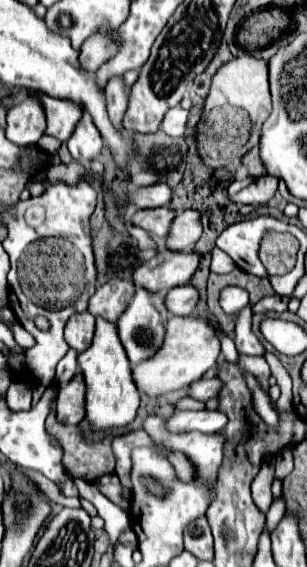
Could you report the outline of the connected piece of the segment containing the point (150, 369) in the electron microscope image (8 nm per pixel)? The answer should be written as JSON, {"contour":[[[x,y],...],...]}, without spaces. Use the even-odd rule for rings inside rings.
{"contour":[[[171,316],[165,324],[163,348],[159,348],[151,358],[147,358],[147,362],[133,366],[133,382],[137,390],[149,398],[175,392],[175,390],[191,386],[209,368],[213,368],[217,364],[219,354],[221,354],[219,340],[205,318]]]}

